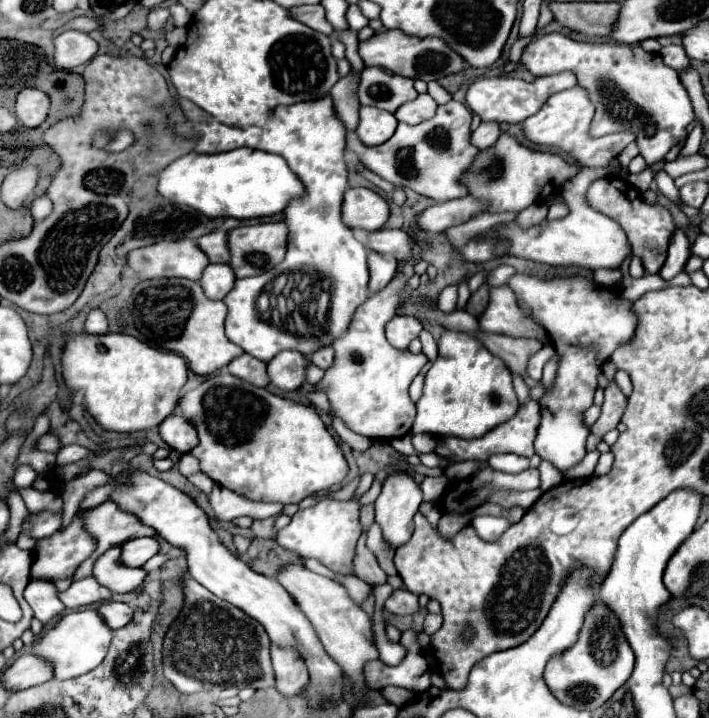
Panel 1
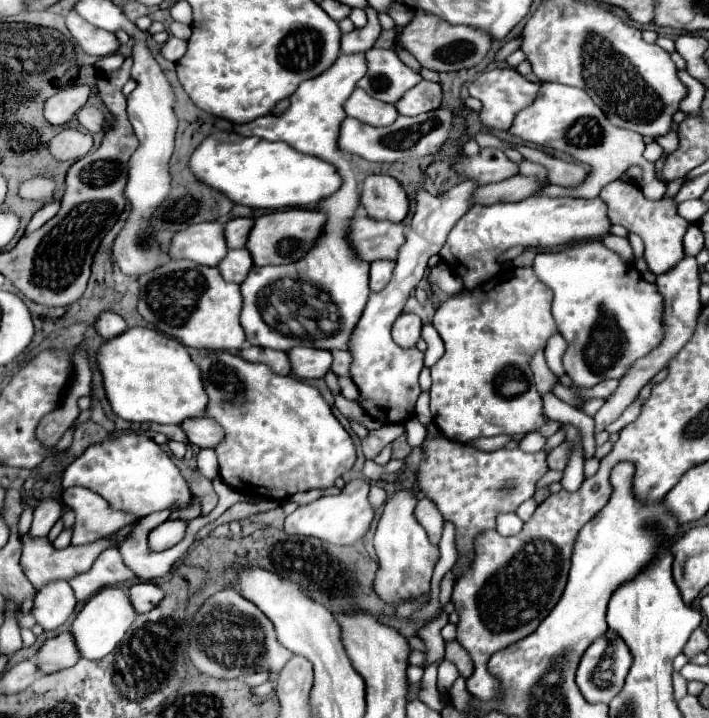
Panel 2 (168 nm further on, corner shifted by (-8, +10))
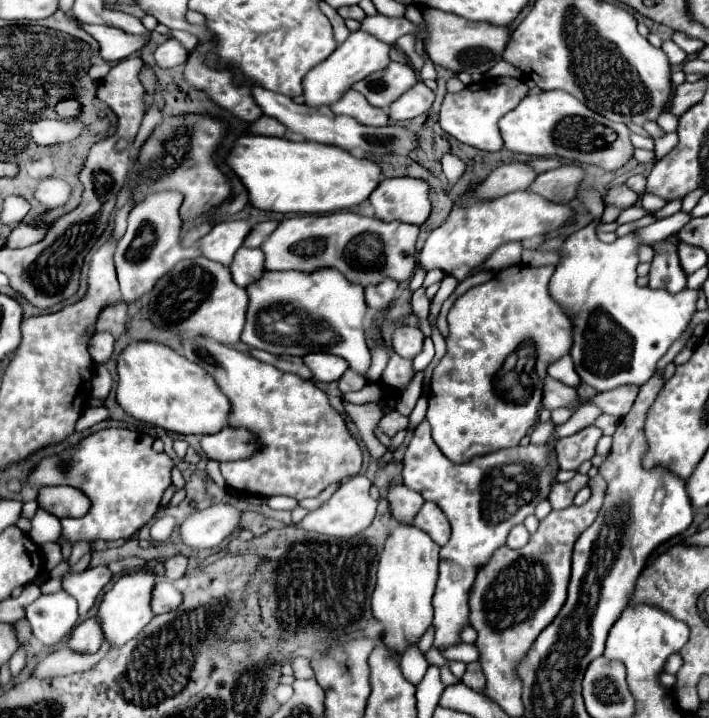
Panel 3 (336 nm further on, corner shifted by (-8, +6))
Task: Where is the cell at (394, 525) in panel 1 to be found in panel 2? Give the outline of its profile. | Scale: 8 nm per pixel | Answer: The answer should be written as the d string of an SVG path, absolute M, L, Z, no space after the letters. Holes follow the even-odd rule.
M409 491L395 493L393 499L385 505L385 511L383 511L383 515L379 519L379 525L377 525L377 531L375 531L375 551L377 551L377 559L379 559L379 569L377 569L377 575L375 575L373 589L379 595L379 599L389 603L389 605L397 605L401 601L415 601L415 599L425 597L429 593L433 569L439 561L439 547L429 541L427 531L419 525L419 521L413 515L415 505L417 505L417 499L415 499L413 493L409 493Z

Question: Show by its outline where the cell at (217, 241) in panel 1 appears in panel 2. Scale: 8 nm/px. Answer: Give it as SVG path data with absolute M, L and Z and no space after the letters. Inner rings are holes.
M231 219L225 225L225 237L227 237L227 245L229 249L241 249L247 243L247 237L253 229L253 219Z

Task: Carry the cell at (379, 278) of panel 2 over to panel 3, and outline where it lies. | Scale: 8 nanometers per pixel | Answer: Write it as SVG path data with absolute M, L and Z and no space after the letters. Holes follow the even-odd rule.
M381 281L379 285L367 285L365 301L367 301L369 307L373 307L377 311L383 311L395 299L397 289L399 289L397 281Z

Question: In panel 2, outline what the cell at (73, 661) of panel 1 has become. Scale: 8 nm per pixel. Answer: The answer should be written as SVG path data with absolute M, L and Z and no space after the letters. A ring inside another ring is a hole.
M105 587L101 589L95 597L91 597L85 607L79 611L71 625L71 633L79 645L81 657L87 659L103 659L107 653L115 649L115 645L123 639L127 629L131 627L133 619L137 617L131 599L129 599L129 589L121 587Z

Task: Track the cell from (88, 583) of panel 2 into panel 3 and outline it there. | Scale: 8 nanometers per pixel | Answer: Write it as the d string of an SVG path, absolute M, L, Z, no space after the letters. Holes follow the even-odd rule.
M89 567L83 573L73 573L63 577L63 589L73 595L79 603L79 615L85 615L97 601L97 595L111 581L111 571L107 567Z

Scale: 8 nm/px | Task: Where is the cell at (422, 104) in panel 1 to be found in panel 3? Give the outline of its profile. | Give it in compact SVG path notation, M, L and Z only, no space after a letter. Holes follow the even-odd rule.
M419 81L415 87L411 87L407 93L403 93L399 97L399 101L391 103L389 119L391 119L391 123L415 119L421 113L429 111L433 101L435 101L435 93L423 81Z

